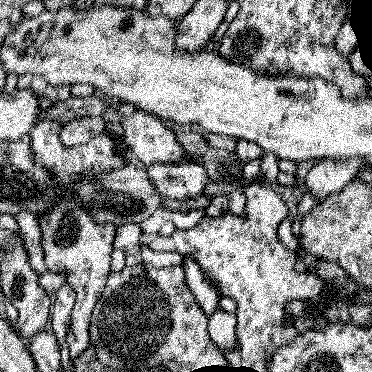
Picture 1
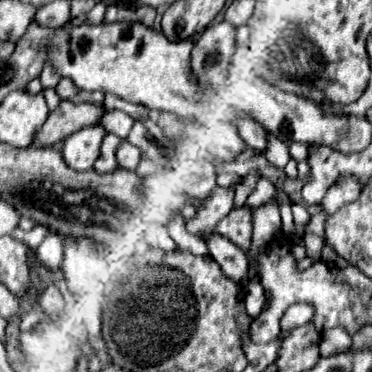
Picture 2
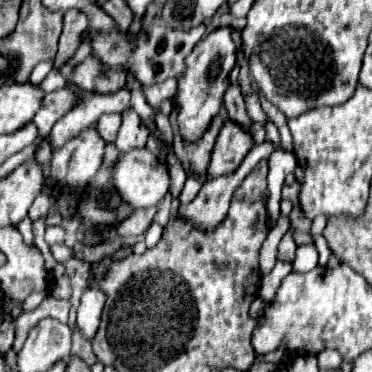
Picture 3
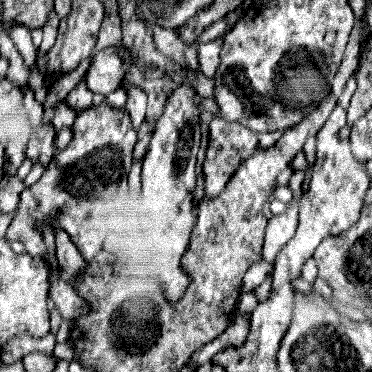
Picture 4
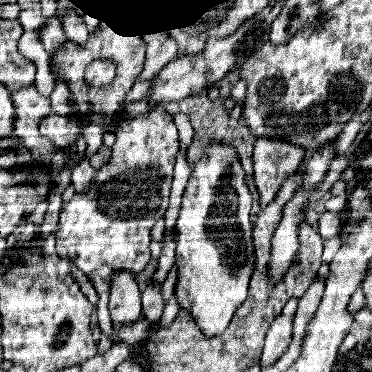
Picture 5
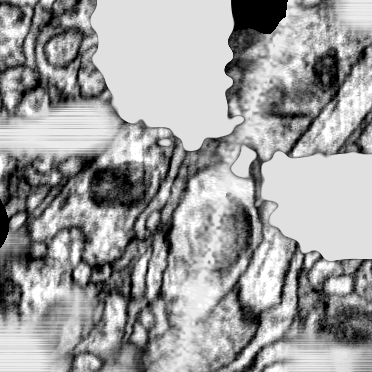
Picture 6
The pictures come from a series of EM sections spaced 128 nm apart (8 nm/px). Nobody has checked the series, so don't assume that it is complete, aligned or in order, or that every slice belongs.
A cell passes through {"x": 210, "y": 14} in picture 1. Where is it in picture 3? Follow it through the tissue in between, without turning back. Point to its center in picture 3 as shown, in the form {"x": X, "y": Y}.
{"x": 201, "y": 90}

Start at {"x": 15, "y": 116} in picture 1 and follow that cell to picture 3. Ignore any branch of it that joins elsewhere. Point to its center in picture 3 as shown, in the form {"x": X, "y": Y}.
{"x": 6, "y": 109}

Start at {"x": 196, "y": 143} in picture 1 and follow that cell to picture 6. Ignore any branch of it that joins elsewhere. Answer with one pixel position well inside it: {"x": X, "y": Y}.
{"x": 275, "y": 134}

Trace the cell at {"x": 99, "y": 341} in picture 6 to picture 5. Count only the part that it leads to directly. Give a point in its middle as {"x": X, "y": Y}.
{"x": 126, "y": 310}

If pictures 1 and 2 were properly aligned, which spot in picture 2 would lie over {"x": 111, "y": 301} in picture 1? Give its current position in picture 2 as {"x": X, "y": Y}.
{"x": 126, "y": 297}

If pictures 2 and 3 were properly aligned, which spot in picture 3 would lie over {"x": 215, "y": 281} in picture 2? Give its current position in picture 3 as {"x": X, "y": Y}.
{"x": 210, "y": 288}

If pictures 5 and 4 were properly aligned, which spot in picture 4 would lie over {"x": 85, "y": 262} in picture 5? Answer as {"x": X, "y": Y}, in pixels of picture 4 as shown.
{"x": 40, "y": 240}

